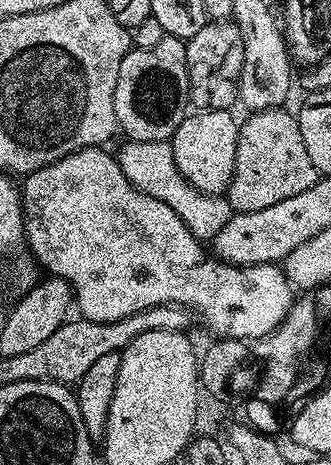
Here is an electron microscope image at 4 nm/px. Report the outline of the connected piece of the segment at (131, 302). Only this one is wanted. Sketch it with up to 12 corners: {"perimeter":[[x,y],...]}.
{"perimeter":[[112,151],[23,180],[25,242],[119,322],[188,308],[259,341],[295,299],[277,264],[226,264],[131,186]]}

